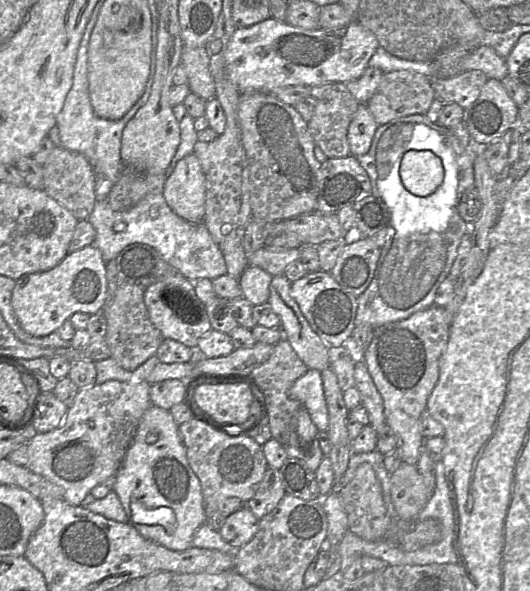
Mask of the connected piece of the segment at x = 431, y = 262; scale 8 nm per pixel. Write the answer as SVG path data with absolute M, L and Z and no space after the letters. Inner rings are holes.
M410 115L410 116L405 116L401 117L398 119L393 119L392 121L379 125L374 137L372 139L372 143L370 146L369 151L362 155L362 156L355 156L360 163L360 165L364 168L366 171L367 175L370 178L371 181L371 194L374 197L381 198L386 206L388 207L390 214L391 214L391 221L390 221L390 227L391 227L391 239L388 239L387 242L384 244L384 247L381 248L381 254L377 263L376 271L374 274L374 277L370 283L370 285L367 287L367 289L357 298L358 301L358 309L356 313L356 318L355 318L355 326L360 326L360 325L369 325L373 328L377 328L381 325L390 323L390 322L395 322L395 321L400 321L409 318L412 314L425 310L431 306L434 305L435 302L435 297L436 293L438 291L438 288L442 284L442 282L448 277L450 274L452 265L454 263L454 260L457 257L457 249L458 246L462 240L462 238L466 235L470 234L470 228L471 225L467 224L464 222L461 217L459 216L457 212L457 206L458 206L458 201L460 195L466 191L469 188L472 188L475 186L475 180L474 180L474 170L473 170L473 152L471 149L465 149L459 142L459 140L450 132L449 128L447 127L442 127L438 125L437 123L431 122L426 115ZM452 146L457 154L466 154L467 153L467 158L466 162L467 165L466 167L462 168L459 172L459 184L458 184L458 163L457 163L457 158L456 154L452 149ZM410 150L430 150L434 154L436 154L442 161L443 164L443 169L444 169L444 178L442 184L437 188L437 190L427 196L427 197L419 197L411 194L409 191L406 190L406 188L403 186L401 178L400 178L400 164L403 159L403 156L405 155L406 152Z

